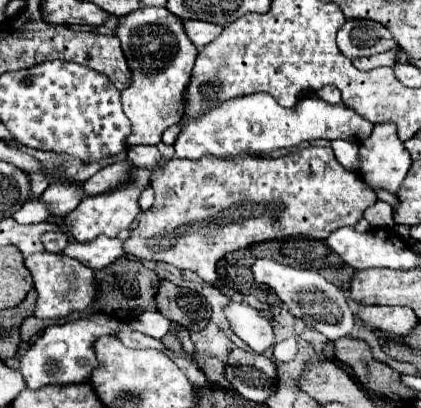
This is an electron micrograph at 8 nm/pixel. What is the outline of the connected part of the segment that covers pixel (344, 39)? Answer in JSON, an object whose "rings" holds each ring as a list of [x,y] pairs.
{"rings":[[[370,19],[346,21],[344,27],[338,31],[336,41],[338,41],[340,51],[350,59],[370,57],[374,53],[392,51],[398,47],[390,29]]]}

